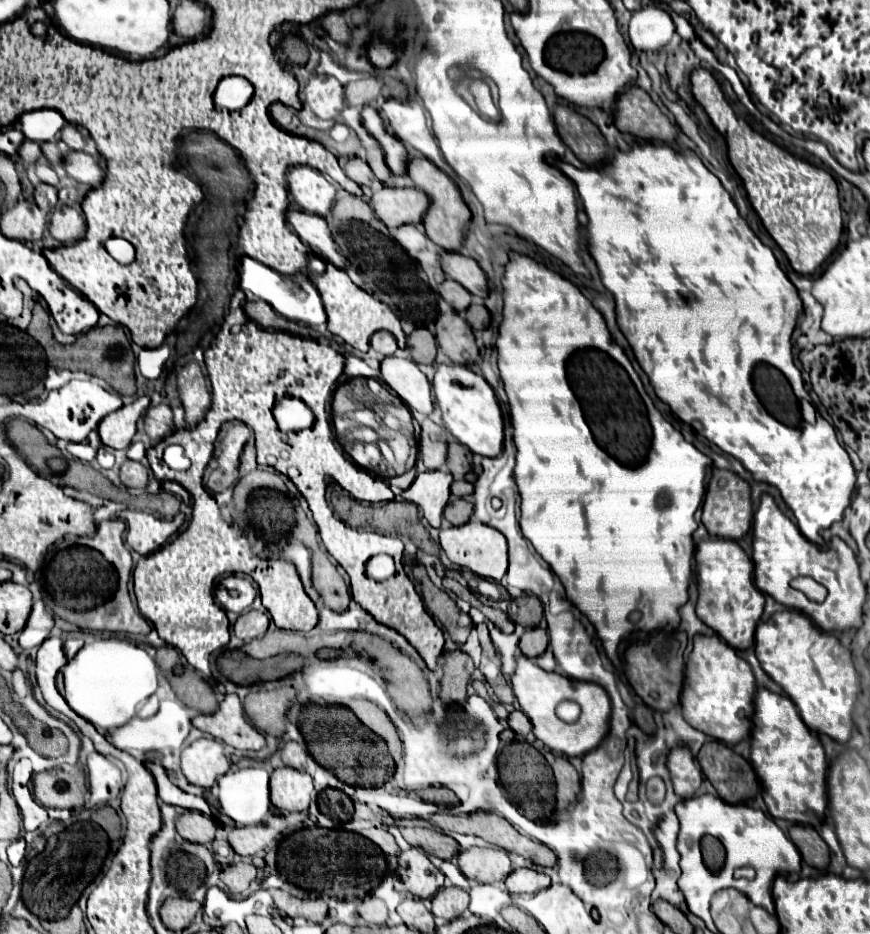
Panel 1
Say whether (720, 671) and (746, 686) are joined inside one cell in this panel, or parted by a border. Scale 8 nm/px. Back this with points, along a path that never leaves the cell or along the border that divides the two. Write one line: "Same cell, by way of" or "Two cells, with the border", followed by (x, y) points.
Same cell, by way of (735, 677)

